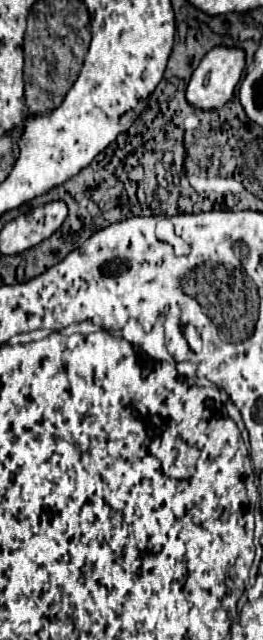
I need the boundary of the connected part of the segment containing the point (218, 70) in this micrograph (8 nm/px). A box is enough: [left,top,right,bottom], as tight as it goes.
[187,46,245,110]

